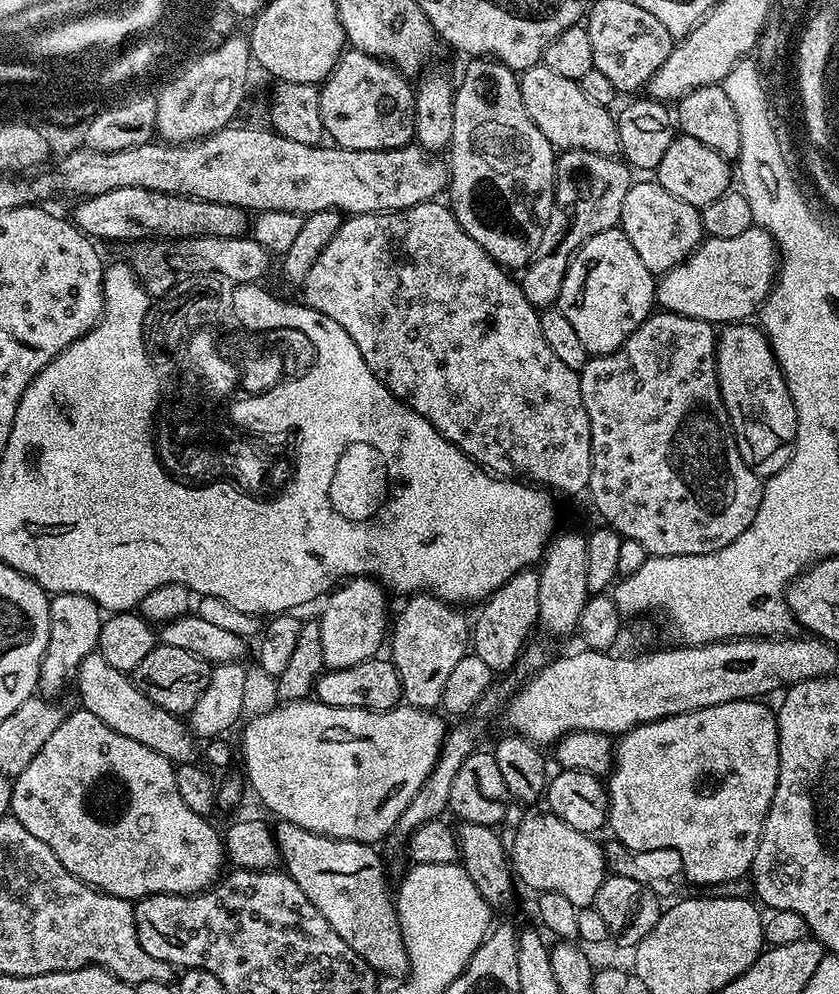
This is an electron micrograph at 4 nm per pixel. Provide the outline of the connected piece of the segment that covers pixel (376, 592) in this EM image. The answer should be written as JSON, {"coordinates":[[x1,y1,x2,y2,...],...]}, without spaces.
{"coordinates":[[354,576,345,579,323,601,324,609,318,613,318,619,325,669,358,666,358,662,373,659,383,644,385,647,386,633,390,628,387,598,385,589,375,579]]}

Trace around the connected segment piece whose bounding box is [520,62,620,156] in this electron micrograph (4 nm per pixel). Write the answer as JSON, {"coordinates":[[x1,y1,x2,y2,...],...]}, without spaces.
{"coordinates":[[541,62,526,69,520,76,520,93,526,106,526,114,530,114,534,126,538,126,542,134,546,134,553,148,581,148,603,156,616,156,619,153,616,116,609,109,598,106,598,102,590,102,590,98,582,94,577,81,553,74]]}

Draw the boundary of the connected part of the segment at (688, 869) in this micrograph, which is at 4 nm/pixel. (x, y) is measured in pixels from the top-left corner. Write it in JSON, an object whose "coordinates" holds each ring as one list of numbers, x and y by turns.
{"coordinates":[[759,699,735,700,722,702,718,706,706,706,702,710,694,710,677,716,667,716,649,724,640,724,629,732,623,733,614,744,614,763,606,780,608,790,607,831,623,847,632,851,662,850,669,848,678,857,682,865,682,876,692,884,721,884,727,886,740,882,752,871,754,854,758,854,758,842,762,838,762,826,766,822,766,814,770,810,770,802,774,798,774,790,778,786,778,726,776,712,768,709]]}

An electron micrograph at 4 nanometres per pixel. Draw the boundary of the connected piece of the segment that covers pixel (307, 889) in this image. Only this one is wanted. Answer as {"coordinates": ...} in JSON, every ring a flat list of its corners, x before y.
{"coordinates":[[280,820,277,825,274,831,283,871,294,878,298,890,314,902,314,910,330,922,342,942,361,956,373,972,381,977,407,977,408,955,400,918,394,907,393,893,388,893,388,880,384,877,384,864,375,852,377,849,357,840,335,840,314,834,302,826,294,826,294,822]]}

